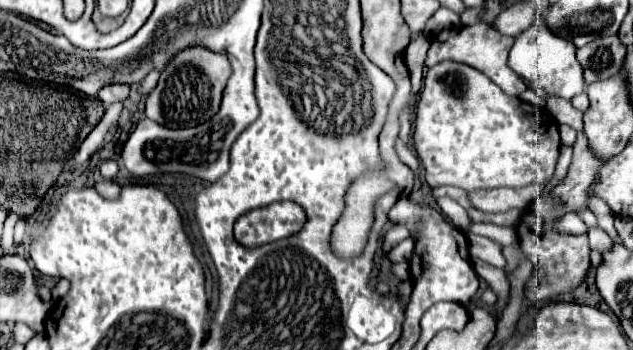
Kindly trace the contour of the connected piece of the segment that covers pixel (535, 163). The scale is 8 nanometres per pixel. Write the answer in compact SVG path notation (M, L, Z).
M443 61L431 67L423 81L423 91L419 95L415 111L415 133L413 149L421 159L425 169L425 181L431 189L441 185L461 187L465 193L479 189L497 189L497 187L525 187L533 181L547 181L553 177L557 159L559 159L559 131L557 121L541 111L541 139L539 131L531 131L531 121L519 115L519 107L527 107L521 99L505 95L487 75L467 67L463 63Z

